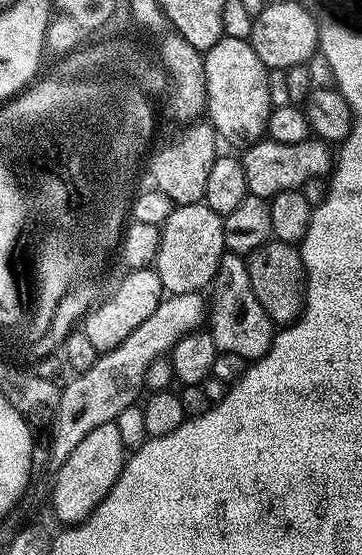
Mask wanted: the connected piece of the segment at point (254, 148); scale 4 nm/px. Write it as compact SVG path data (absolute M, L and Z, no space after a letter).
M259 138L245 145L246 153L241 153L240 159L244 168L244 178L246 179L247 193L259 196L264 201L269 201L271 197L280 194L281 191L292 191L301 189L304 182L313 176L325 177L332 168L332 152L329 152L327 141L311 138L304 142L276 142L269 138Z

